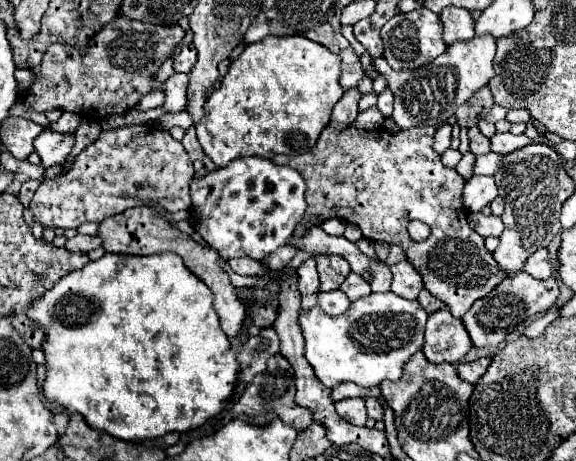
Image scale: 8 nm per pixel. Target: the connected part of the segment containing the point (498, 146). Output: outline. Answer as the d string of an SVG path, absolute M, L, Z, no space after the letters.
M495 133L489 141L491 141L491 151L499 153L499 155L511 153L511 151L523 147L523 145L529 145L529 143L543 143L550 147L554 145L545 136L532 140L529 137L525 137L525 135L513 135L513 133Z

